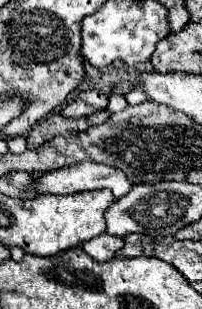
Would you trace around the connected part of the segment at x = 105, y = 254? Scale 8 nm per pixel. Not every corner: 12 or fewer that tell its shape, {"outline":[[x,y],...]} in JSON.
{"outline":[[108,233],[84,241],[82,249],[96,261],[108,261],[122,249],[120,237]]}

